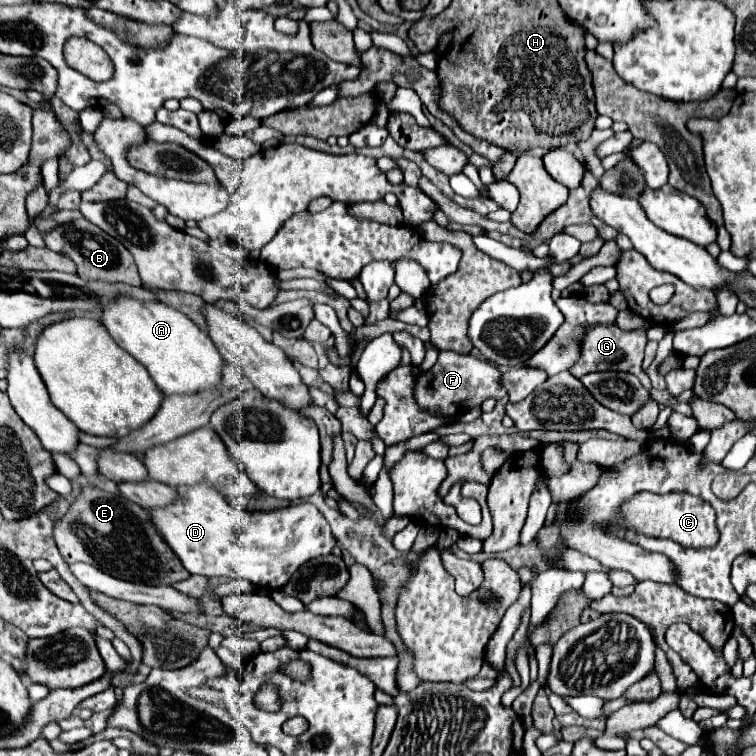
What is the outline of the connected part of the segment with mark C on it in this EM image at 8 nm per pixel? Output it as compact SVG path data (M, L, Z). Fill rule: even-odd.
M640 493L632 501L622 505L620 523L644 535L674 539L676 543L688 547L712 547L712 543L716 543L716 539L720 537L716 529L716 511L712 509L712 505L688 493L668 493L668 495Z

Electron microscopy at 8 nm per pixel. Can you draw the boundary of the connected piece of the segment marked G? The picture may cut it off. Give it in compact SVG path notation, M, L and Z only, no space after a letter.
M616 323L614 325L592 325L586 327L584 337L582 337L582 347L580 347L580 359L568 369L574 377L582 377L592 371L626 371L632 373L644 383L644 387L650 391L650 379L642 369L642 357L644 357L644 347L646 347L646 329L632 329L624 331Z

